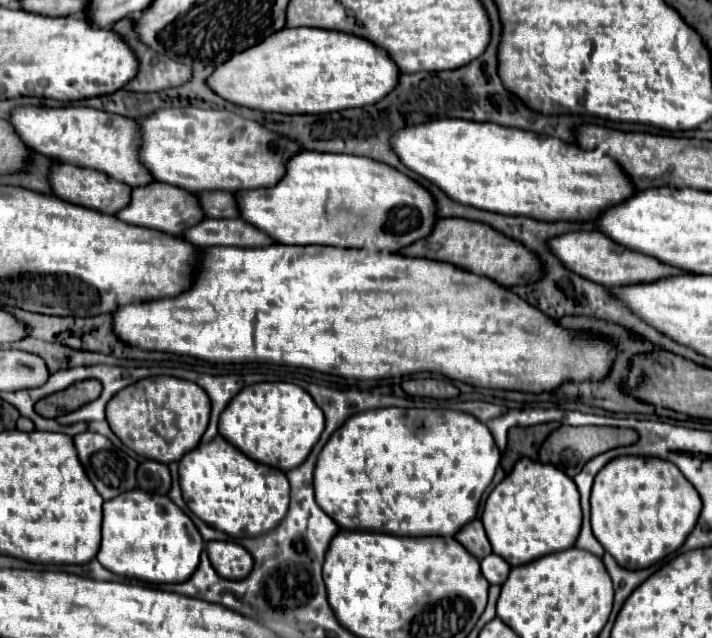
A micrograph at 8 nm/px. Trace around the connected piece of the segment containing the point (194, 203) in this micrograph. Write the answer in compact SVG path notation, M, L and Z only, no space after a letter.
M150 183L146 187L134 187L132 191L132 203L122 209L118 215L118 219L132 223L132 225L140 225L140 227L150 227L150 229L158 229L170 235L182 235L186 229L198 225L198 221L204 221L206 215L202 213L202 207L198 205L198 197L194 193L186 193L186 189L178 189L174 185L166 185L166 183Z

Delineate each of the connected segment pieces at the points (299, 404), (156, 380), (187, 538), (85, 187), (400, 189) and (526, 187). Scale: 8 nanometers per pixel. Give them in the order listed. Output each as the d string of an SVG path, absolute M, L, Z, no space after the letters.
M261 382L244 387L220 415L218 431L226 441L242 449L250 459L290 471L298 467L324 431L324 413L314 399L298 385L288 382Z
M148 377L118 391L106 405L106 419L116 437L142 457L172 463L200 443L210 417L210 399L202 387L176 377Z
M132 489L130 493L122 493L122 497L114 497L104 501L104 519L102 519L102 545L96 559L116 575L132 577L148 583L180 583L186 581L194 569L198 567L200 553L204 549L204 541L192 523L166 495L146 493L142 489Z
M68 163L52 167L50 183L52 183L54 195L58 195L60 199L64 199L68 203L74 203L74 205L88 207L88 209L96 209L96 211L108 213L108 215L118 213L118 209L122 209L122 205L126 205L126 201L130 201L130 187L128 185L124 185L120 181L114 181L106 173L76 167L76 165L68 165Z
M304 151L286 163L284 179L270 189L238 193L242 219L286 245L334 245L400 251L434 229L436 199L428 189L380 161L356 155Z
M430 121L398 131L392 137L392 149L408 169L436 183L454 201L502 215L522 215L550 223L590 221L598 209L606 209L614 201L626 201L630 193L636 193L634 183L612 157L496 123Z

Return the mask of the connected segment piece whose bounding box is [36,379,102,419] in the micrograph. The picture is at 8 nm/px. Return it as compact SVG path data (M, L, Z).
M94 379L74 383L64 391L58 391L58 393L52 393L52 395L40 399L36 405L36 413L42 417L48 417L48 419L56 419L60 415L72 413L72 411L80 409L82 405L98 399L100 391L102 391L102 385Z

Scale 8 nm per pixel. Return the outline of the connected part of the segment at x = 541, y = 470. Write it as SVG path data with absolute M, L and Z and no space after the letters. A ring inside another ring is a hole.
M524 457L488 495L482 523L494 553L506 559L512 567L526 565L548 553L570 549L574 547L582 525L578 487L554 465L536 463Z

